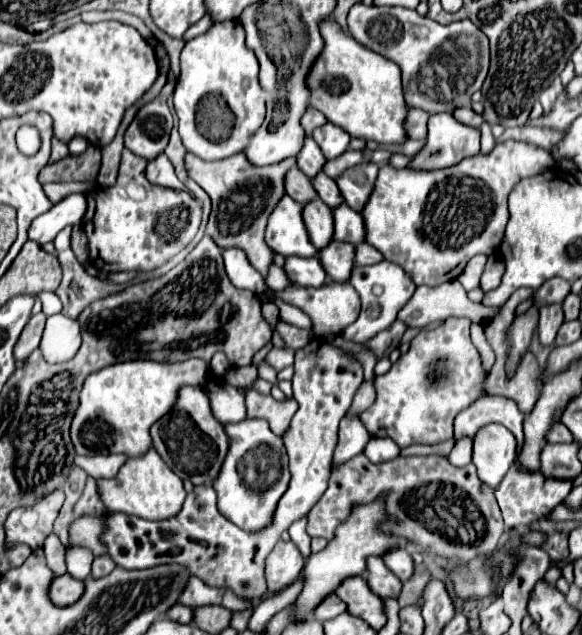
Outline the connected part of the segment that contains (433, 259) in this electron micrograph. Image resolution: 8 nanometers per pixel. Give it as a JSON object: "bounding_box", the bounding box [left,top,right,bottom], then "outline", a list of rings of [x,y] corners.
{"bounding_box":[360,142,554,286],"outline":[[[498,142],[488,156],[476,154],[446,170],[396,170],[382,166],[372,196],[360,212],[366,228],[366,244],[402,266],[416,286],[436,286],[458,278],[476,254],[492,254],[508,224],[508,194],[528,176],[554,166],[548,150],[526,142]]]}

